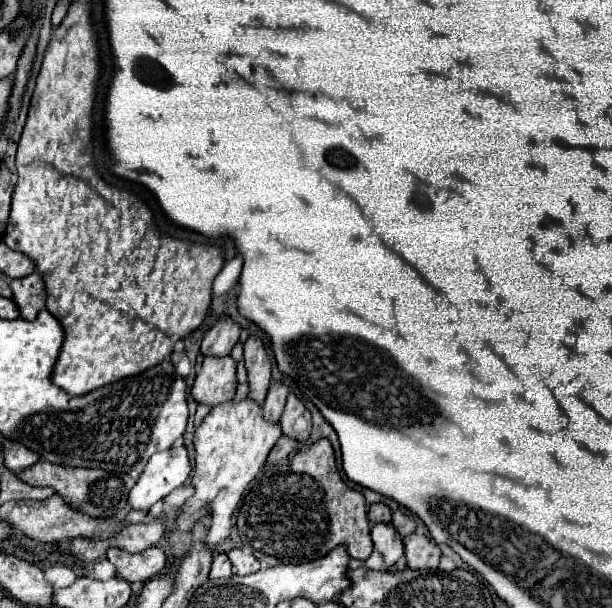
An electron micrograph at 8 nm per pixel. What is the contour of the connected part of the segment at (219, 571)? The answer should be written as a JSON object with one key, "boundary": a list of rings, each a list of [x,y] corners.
{"boundary":[[[220,553],[220,555],[214,555],[212,559],[212,567],[210,567],[210,579],[220,579],[220,577],[230,577],[232,575],[232,565],[230,565],[230,559]]]}

